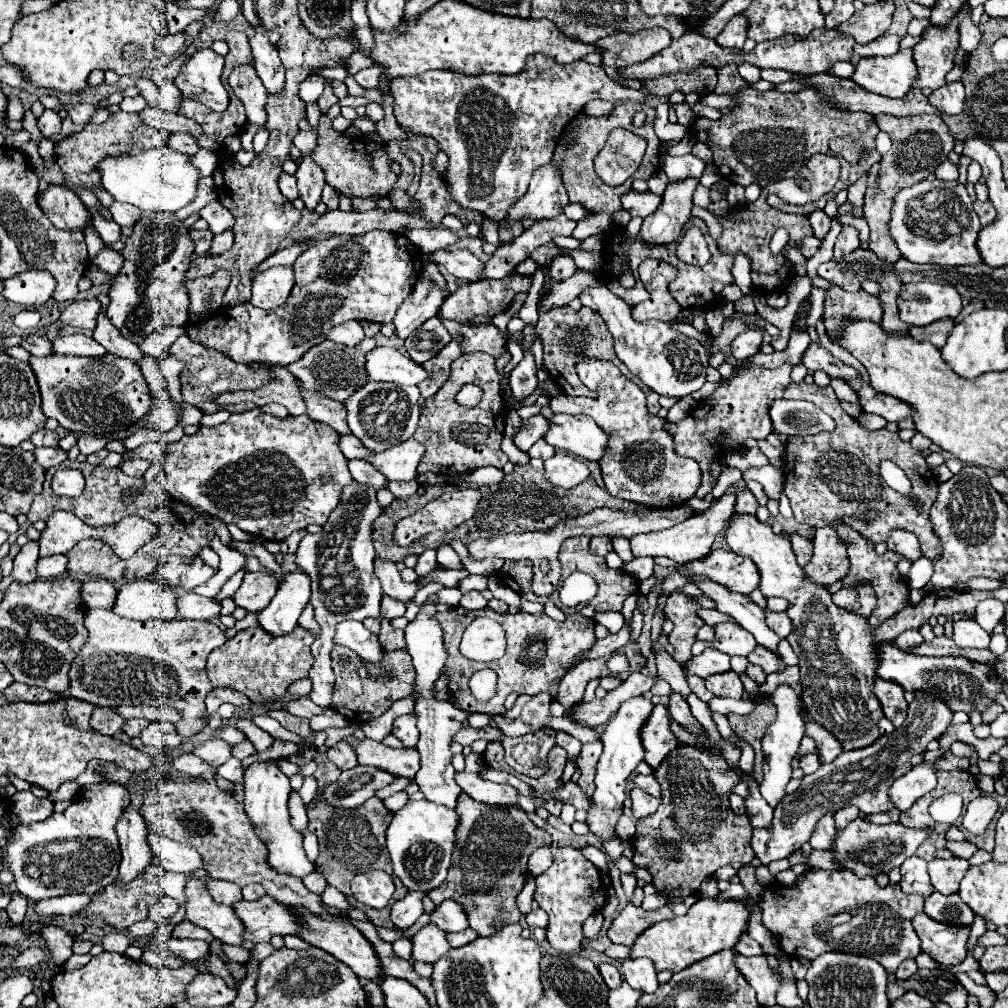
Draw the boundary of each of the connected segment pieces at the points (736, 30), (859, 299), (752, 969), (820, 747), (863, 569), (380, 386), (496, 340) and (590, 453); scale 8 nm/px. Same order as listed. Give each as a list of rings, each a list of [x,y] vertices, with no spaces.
[[[737,14],[729,20],[729,24],[723,28],[721,36],[717,36],[717,44],[721,46],[731,46],[731,48],[743,48],[745,40],[747,40],[747,28],[749,28],[749,20],[745,20],[745,14]]]
[[[833,286],[831,290],[827,290],[827,298],[825,298],[823,322],[825,322],[827,334],[837,336],[837,332],[841,332],[841,324],[845,324],[845,316],[849,316],[849,320],[869,318],[875,324],[881,324],[879,302],[881,300],[877,300],[877,296],[871,296],[865,290],[851,294]]]
[[[737,956],[735,966],[739,968],[739,972],[743,972],[747,982],[755,988],[757,998],[763,1006],[775,1004],[775,994],[783,986],[785,978],[781,972],[773,972],[769,968],[765,956],[753,956],[753,958]]]
[[[809,722],[807,726],[807,734],[817,742],[817,754],[821,764],[831,762],[833,758],[837,758],[841,754],[841,744],[835,740],[833,734],[829,734],[825,728],[821,728],[815,722]]]
[[[839,526],[837,528],[841,540],[847,542],[847,554],[849,554],[849,560],[851,560],[851,568],[847,572],[847,576],[843,578],[845,586],[853,586],[857,582],[871,582],[875,592],[877,592],[877,608],[873,610],[871,614],[871,624],[881,624],[885,618],[893,616],[895,612],[899,612],[903,606],[905,606],[905,600],[907,600],[907,582],[905,578],[897,572],[897,562],[903,560],[903,556],[897,556],[897,552],[893,550],[887,550],[883,556],[879,556],[875,552],[875,544],[871,540],[867,540],[865,536],[861,536],[859,532],[851,530],[851,528],[845,528],[845,526]]]
[[[367,382],[347,402],[347,422],[351,432],[373,452],[383,452],[413,438],[419,422],[419,388],[401,388],[389,382]]]
[[[443,320],[445,328],[451,332],[451,336],[463,336],[463,352],[487,352],[493,358],[498,359],[508,352],[507,343],[501,332],[493,324],[459,324],[459,322],[449,322]]]
[[[555,414],[549,422],[551,428],[545,434],[545,442],[555,446],[557,450],[575,454],[595,464],[599,464],[601,456],[609,452],[607,432],[601,430],[601,426],[593,422],[589,416]]]

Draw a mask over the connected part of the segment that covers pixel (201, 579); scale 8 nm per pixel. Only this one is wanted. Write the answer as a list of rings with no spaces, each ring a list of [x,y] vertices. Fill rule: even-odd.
[[[169,556],[161,568],[159,578],[175,588],[193,590],[201,584],[205,584],[215,574],[213,568],[209,568],[199,556],[195,560],[183,560],[179,556]]]

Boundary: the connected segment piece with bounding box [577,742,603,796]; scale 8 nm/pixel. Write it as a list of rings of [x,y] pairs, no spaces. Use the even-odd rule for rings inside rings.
[[[595,742],[595,744],[583,744],[583,750],[579,754],[577,766],[581,768],[581,778],[579,778],[579,786],[583,788],[583,792],[587,796],[593,794],[593,772],[597,768],[597,760],[603,752],[603,744]]]

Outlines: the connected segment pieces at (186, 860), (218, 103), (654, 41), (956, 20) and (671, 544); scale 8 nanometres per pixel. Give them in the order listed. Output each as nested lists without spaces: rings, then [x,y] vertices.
[[[149,832],[147,838],[151,844],[151,864],[162,867],[166,872],[191,874],[205,866],[201,862],[201,854],[195,848],[189,848],[165,836],[157,836],[157,832]]]
[[[211,48],[197,50],[175,78],[175,86],[181,90],[183,98],[193,98],[209,110],[223,112],[229,102],[227,90],[221,84],[223,62],[223,56],[215,54]]]
[[[649,28],[635,34],[613,34],[597,40],[595,46],[603,48],[605,66],[631,66],[645,62],[657,52],[669,48],[671,34],[665,28]]]
[[[965,4],[965,8],[961,8],[961,12],[953,16],[953,20],[949,22],[949,28],[931,26],[921,34],[921,40],[913,46],[913,58],[919,68],[919,76],[913,88],[937,90],[945,86],[945,76],[955,66],[955,54],[959,48],[957,24],[961,24],[965,16],[971,18],[969,4]]]
[[[741,478],[737,482],[737,488],[733,492],[725,492],[721,498],[717,498],[713,502],[711,508],[693,514],[691,518],[683,520],[681,524],[669,528],[669,530],[661,530],[661,532],[649,532],[649,534],[637,534],[631,538],[631,550],[635,556],[667,556],[671,560],[675,560],[677,564],[685,564],[689,560],[697,560],[697,558],[705,558],[711,552],[711,544],[717,538],[717,534],[725,532],[725,524],[729,524],[729,516],[733,516],[735,512],[735,500],[737,500],[737,492],[741,492],[741,488],[747,490],[747,482]]]

